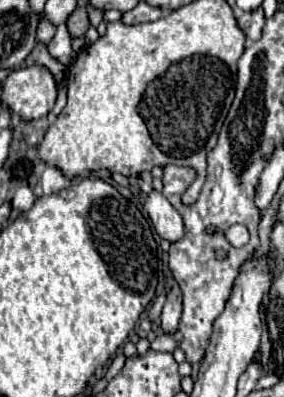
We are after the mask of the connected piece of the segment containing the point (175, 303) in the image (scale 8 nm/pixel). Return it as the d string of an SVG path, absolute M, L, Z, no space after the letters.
M174 284L174 286L170 288L170 292L168 292L166 304L164 304L162 314L160 314L162 330L164 330L166 334L174 334L176 328L178 328L180 316L182 316L182 294L180 294L180 288Z

